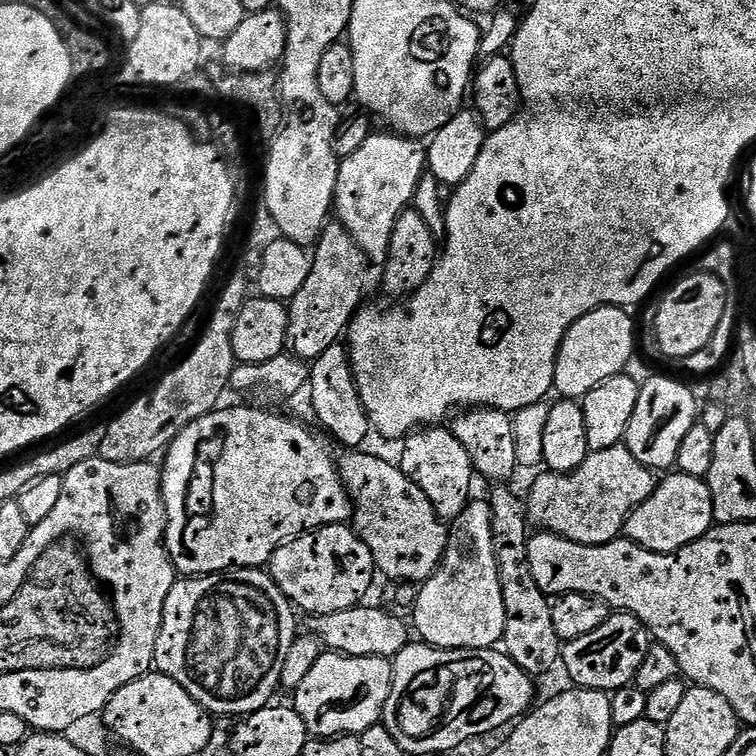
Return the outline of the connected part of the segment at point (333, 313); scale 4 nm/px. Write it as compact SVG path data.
M329 222L314 245L311 261L309 277L287 305L286 348L292 356L305 362L314 361L318 354L330 350L352 323L364 296L366 257L343 224Z

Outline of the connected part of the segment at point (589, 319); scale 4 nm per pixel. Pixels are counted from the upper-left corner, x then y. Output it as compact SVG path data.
M605 306L596 308L593 312L587 312L582 319L574 322L574 326L568 329L568 333L564 336L563 342L558 350L558 358L556 359L556 383L555 391L561 397L569 400L579 401L590 390L594 390L594 386L598 386L602 382L606 382L606 378L610 378L614 374L625 371L632 360L632 351L636 348L636 332L632 329L632 320L627 316L625 309L620 306Z

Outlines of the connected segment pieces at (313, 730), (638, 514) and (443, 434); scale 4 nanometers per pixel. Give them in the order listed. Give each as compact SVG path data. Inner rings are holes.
M325 651L314 662L310 674L294 690L296 713L306 722L312 738L359 737L370 726L381 723L392 689L392 660L387 656L345 656Z
M681 471L675 475L665 480L663 477L654 494L639 504L624 523L623 535L651 552L676 552L705 536L714 526L714 506L707 483L699 476L687 476Z
M425 426L413 431L403 444L404 449L398 457L400 469L406 478L419 486L426 498L430 498L430 506L434 506L438 518L451 522L464 515L473 495L472 480L474 481L474 469L466 446L462 446L462 442L458 442L452 431L444 426Z

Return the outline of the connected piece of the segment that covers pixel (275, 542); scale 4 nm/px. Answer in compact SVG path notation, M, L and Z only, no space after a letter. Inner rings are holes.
M217 407L215 412L206 414L190 426L178 433L172 439L163 453L162 467L160 468L160 493L164 499L166 512L166 530L164 531L164 544L168 547L168 557L172 559L177 573L181 577L212 576L215 572L227 572L230 568L264 568L280 545L295 540L305 532L323 528L326 524L343 524L351 517L352 502L340 477L337 461L332 461L332 452L328 449L329 441L323 435L315 436L304 424L291 420L288 416L279 416L276 412L267 412L264 408L224 408Z

